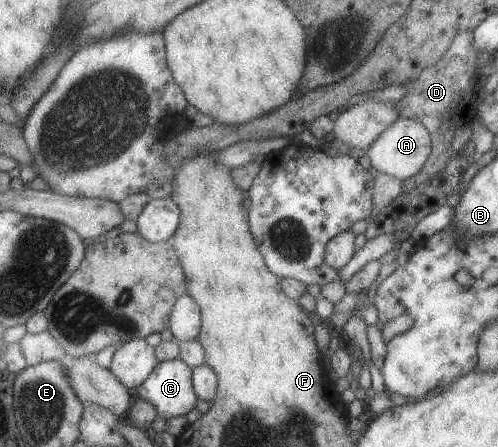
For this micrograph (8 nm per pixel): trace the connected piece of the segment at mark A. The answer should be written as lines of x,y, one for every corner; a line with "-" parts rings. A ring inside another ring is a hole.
403,115
387,126
380,136
364,150
364,162
377,172
389,174
403,181
415,175
423,167
430,151
431,138
427,128
409,115

